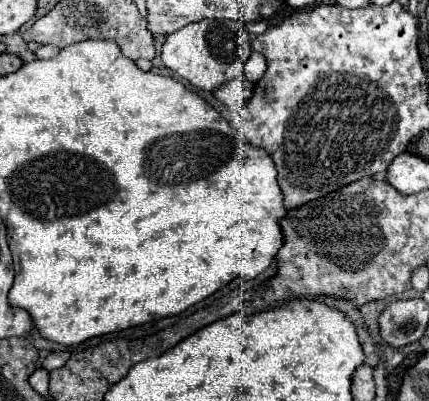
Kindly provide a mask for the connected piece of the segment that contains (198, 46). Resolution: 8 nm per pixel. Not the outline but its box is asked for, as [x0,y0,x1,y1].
[161,20,251,92]

